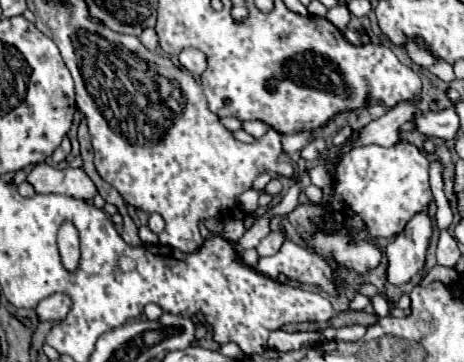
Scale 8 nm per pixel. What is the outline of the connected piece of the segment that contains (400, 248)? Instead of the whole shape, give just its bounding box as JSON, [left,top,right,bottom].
[387,212,433,286]

